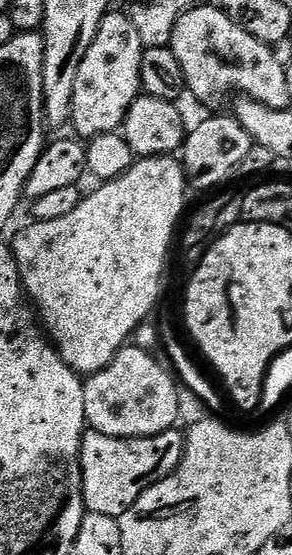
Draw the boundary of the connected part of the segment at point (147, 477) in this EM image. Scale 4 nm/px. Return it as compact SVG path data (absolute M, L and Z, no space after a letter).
M173 428L161 434L155 434L153 438L133 438L131 441L121 442L114 438L85 437L80 455L85 499L100 498L107 486L115 484L116 474L112 471L112 466L120 462L120 499L110 499L107 509L112 512L127 510L135 504L138 496L142 496L142 492L146 492L155 482L161 482L163 478L170 476L179 468L184 455L185 435L181 431L179 434L178 431L179 429Z

